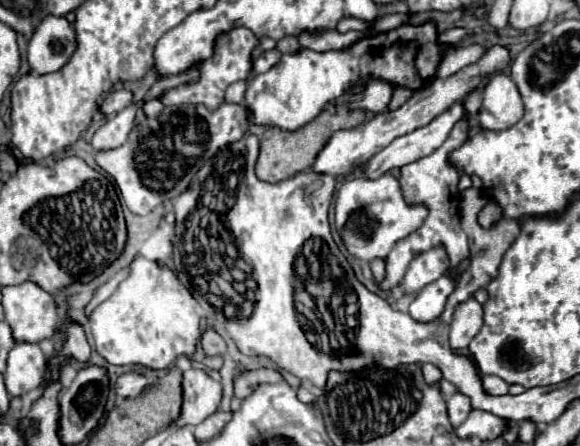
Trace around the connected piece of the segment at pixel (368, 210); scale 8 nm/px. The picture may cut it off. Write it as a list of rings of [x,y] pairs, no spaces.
[[[385,174],[377,180],[365,180],[365,178],[355,178],[349,180],[341,186],[335,202],[335,224],[337,232],[341,234],[349,254],[353,254],[359,260],[373,260],[373,258],[385,258],[393,244],[411,232],[415,232],[427,212],[421,206],[407,206],[399,182],[393,174]]]

